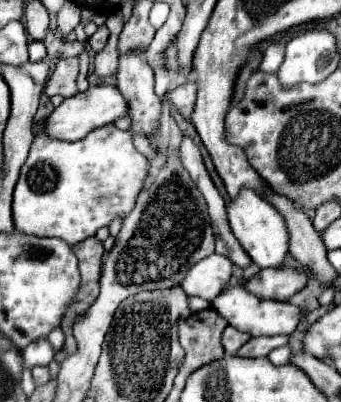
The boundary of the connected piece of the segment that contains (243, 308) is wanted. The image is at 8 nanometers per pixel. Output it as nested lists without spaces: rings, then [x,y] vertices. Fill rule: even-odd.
[[[235,285],[225,289],[213,303],[211,307],[215,311],[219,311],[219,315],[223,315],[227,319],[227,323],[243,333],[249,333],[253,337],[257,335],[291,335],[301,319],[301,311],[299,307],[285,303],[285,301],[265,301],[259,299],[251,293],[245,291],[243,285]]]

